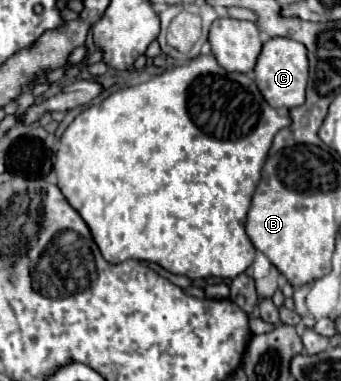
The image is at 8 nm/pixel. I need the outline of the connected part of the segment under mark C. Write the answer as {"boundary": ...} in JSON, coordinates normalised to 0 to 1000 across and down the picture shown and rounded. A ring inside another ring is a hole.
{"boundary":[[[798,97],[768,118],[768,134],[757,144],[745,192],[739,192],[762,244],[774,260],[804,281],[874,281],[891,270],[891,234],[903,213],[903,155],[897,155],[897,123],[862,102],[839,97]]]}

